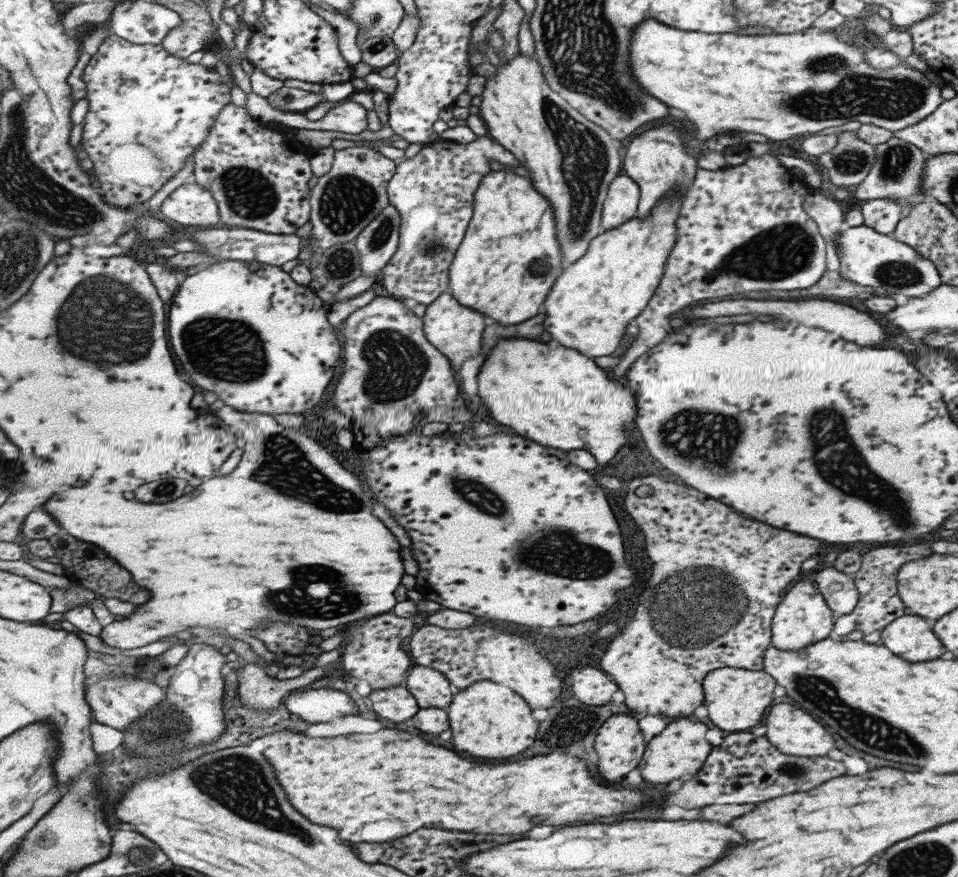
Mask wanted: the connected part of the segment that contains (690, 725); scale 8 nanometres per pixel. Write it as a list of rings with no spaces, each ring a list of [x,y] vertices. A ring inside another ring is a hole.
[[[679,718],[679,720],[669,722],[657,736],[653,736],[647,742],[643,758],[636,768],[639,768],[641,778],[645,782],[667,784],[685,774],[697,774],[709,752],[711,752],[711,746],[705,740],[705,724],[695,722],[691,718]]]

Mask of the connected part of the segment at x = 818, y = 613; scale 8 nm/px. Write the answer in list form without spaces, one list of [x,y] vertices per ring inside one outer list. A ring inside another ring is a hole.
[[[802,579],[789,587],[775,607],[770,624],[770,646],[779,650],[797,651],[814,642],[822,641],[832,630],[834,618],[832,610],[829,610],[815,584]]]

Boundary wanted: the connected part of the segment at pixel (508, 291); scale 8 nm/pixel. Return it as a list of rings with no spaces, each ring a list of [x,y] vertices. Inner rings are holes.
[[[513,168],[489,171],[482,176],[475,189],[472,214],[463,242],[457,248],[453,262],[449,263],[448,291],[453,298],[457,298],[457,303],[489,316],[497,324],[519,324],[538,315],[541,302],[544,302],[551,285],[564,269],[561,253],[555,238],[551,204],[547,204],[547,200],[543,200],[543,196],[533,190],[529,178],[513,173]]]

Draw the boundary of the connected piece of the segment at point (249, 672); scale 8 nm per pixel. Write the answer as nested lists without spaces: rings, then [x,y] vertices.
[[[247,661],[238,675],[236,693],[239,702],[247,709],[271,711],[280,705],[282,699],[293,690],[289,679],[278,680],[265,674],[262,664]]]

